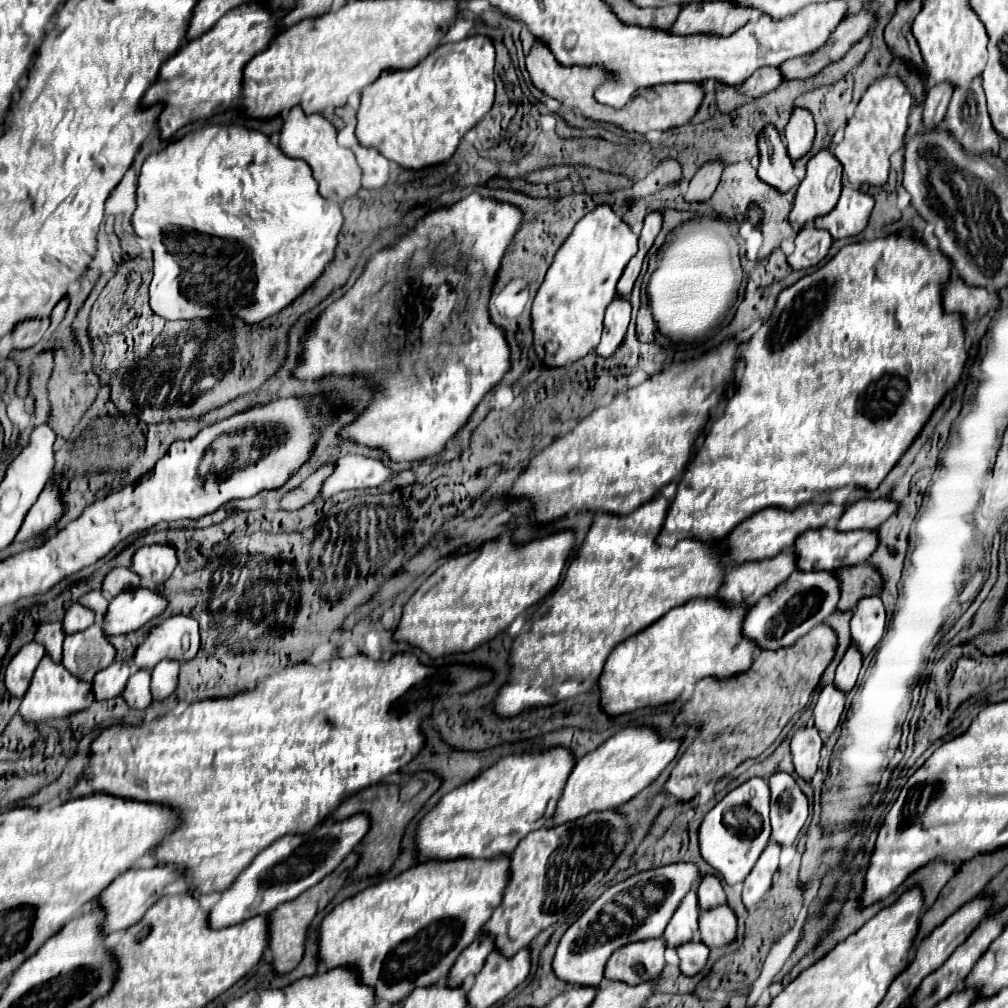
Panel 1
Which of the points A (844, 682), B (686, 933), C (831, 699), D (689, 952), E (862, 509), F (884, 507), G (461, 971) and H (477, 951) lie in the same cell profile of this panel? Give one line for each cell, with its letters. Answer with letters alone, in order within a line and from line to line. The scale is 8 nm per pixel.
A
B
C
D
E F
G H

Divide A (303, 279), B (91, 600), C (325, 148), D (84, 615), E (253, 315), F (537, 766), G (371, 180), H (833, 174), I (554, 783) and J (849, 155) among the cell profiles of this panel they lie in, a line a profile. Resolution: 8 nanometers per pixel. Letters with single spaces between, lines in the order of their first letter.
A E
B
C
D
F I
G
H
J

